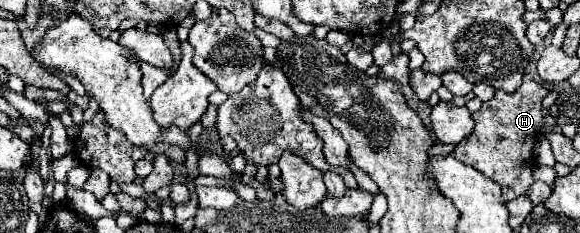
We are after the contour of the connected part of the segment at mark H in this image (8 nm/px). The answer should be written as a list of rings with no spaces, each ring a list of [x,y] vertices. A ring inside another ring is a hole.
[[[529,73],[523,75],[523,83],[515,93],[495,91],[491,101],[485,101],[479,111],[473,113],[475,129],[455,147],[455,157],[485,177],[493,179],[503,189],[503,201],[511,201],[523,193],[533,183],[533,163],[535,163],[535,143],[547,135],[545,115],[547,111],[541,107],[541,101],[547,97],[547,89],[543,83],[531,79]]]

